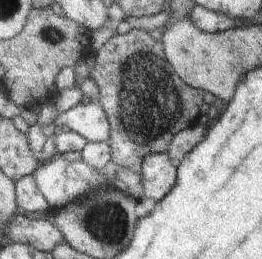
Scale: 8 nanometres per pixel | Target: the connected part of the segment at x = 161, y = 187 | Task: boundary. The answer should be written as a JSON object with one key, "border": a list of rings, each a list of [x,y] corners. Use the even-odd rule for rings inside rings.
{"border":[[[153,153],[142,160],[140,175],[143,196],[158,203],[173,188],[176,167],[165,153]]]}

